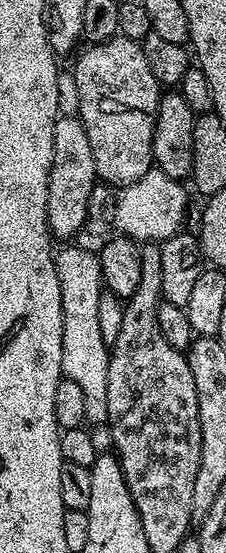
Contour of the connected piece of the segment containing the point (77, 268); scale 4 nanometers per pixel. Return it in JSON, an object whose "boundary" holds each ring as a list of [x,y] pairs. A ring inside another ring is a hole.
{"boundary":[[[65,244],[65,246],[56,251],[55,261],[57,264],[57,275],[59,276],[59,288],[61,289],[61,295],[63,296],[63,360],[61,361],[61,372],[64,377],[75,380],[75,384],[79,384],[79,388],[83,391],[83,396],[86,397],[87,403],[87,416],[85,417],[86,423],[92,424],[92,422],[101,422],[101,424],[108,423],[109,417],[107,416],[107,368],[109,367],[109,352],[110,347],[106,346],[103,342],[103,337],[99,332],[99,319],[98,319],[98,307],[99,296],[103,291],[103,283],[101,281],[101,259],[96,253],[93,254],[85,246],[69,246],[73,244]]]}

